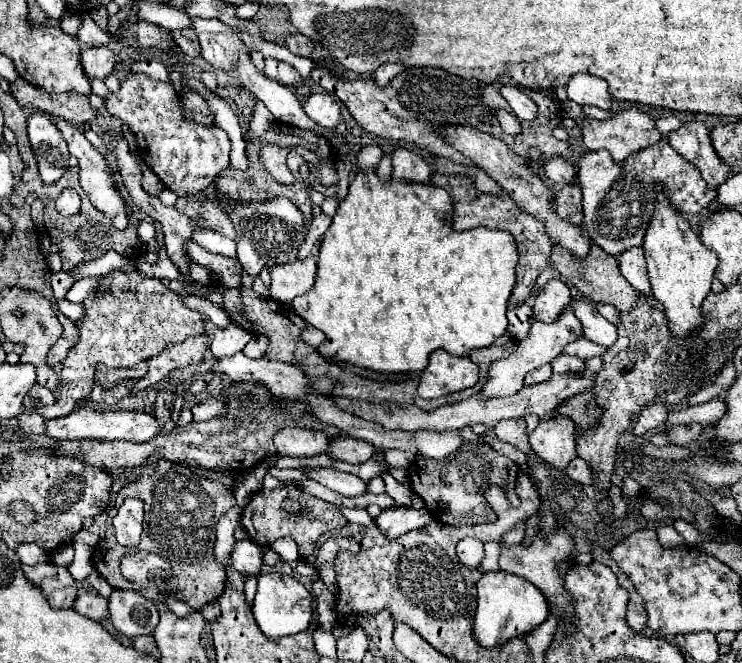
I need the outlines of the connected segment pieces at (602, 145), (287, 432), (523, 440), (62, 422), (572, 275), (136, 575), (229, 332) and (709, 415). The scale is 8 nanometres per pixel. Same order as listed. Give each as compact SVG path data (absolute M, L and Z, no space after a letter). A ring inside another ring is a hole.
M566 100L566 102L562 102L562 114L564 116L568 114L570 118L576 120L576 124L580 126L580 132L582 132L582 140L588 150L608 150L618 164L622 160L626 160L630 154L640 152L642 148L648 148L662 140L662 134L656 130L654 120L636 108L622 110L610 120L594 120L594 118L588 118L578 104L572 104L570 100Z
M282 428L274 436L278 456L316 456L324 454L330 438L308 428Z
M516 418L516 420L502 420L494 426L494 434L504 440L510 442L512 446L520 448L526 456L532 454L530 444L528 444L528 436L526 436L526 422L524 418Z
M76 408L64 418L44 420L46 436L54 440L74 440L74 438L98 438L98 440L130 440L130 442L148 442L162 432L162 424L154 414L126 410L126 412L94 412L90 408Z
M558 244L552 250L550 256L554 268L558 270L560 278L570 282L584 298L590 298L592 302L604 302L604 304L612 304L616 306L616 310L624 312L628 308L632 308L632 304L636 304L638 292L624 280L624 276L618 272L616 260L608 254L604 254L602 248L598 248L596 244L592 244L592 252L584 258L584 260L576 260L574 256L570 256L570 252L566 252L566 248L560 248Z
M136 552L136 554L122 556L120 572L126 580L136 582L142 588L148 588L148 578L154 572L164 572L166 576L172 576L172 566L168 564L168 560L160 556L154 556L148 552Z
M230 324L226 328L216 328L212 342L210 342L210 350L216 358L232 356L232 354L240 352L248 344L248 340L250 340L248 332L244 332L236 324Z
M714 398L714 400L706 402L706 404L698 404L698 406L690 406L686 410L680 410L680 412L672 412L668 416L668 420L666 420L666 426L698 422L704 428L710 428L722 416L722 412L726 412L724 400L722 398Z

